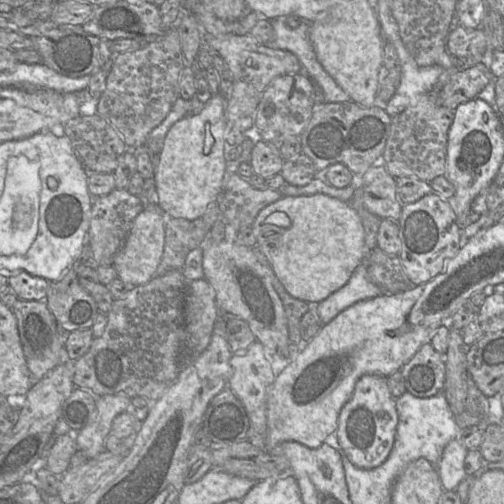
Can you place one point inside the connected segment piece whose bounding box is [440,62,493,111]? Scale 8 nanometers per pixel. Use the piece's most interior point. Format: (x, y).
(465, 84)

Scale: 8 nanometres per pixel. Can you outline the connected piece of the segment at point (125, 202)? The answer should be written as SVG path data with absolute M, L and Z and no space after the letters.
M115 188L109 194L93 197L88 230L89 244L97 265L111 266L123 246L133 222L144 208L140 198L127 189Z

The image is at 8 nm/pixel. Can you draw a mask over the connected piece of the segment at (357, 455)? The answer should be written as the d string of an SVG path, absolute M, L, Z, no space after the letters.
M365 374L356 382L351 398L339 415L336 430L339 446L356 467L376 468L387 459L392 449L397 424L396 399L389 391L387 377Z

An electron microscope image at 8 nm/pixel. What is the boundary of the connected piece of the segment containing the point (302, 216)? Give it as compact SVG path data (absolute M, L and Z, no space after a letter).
M322 193L282 196L258 213L252 230L287 292L308 303L319 303L339 290L366 257L364 228L357 211L350 203Z

